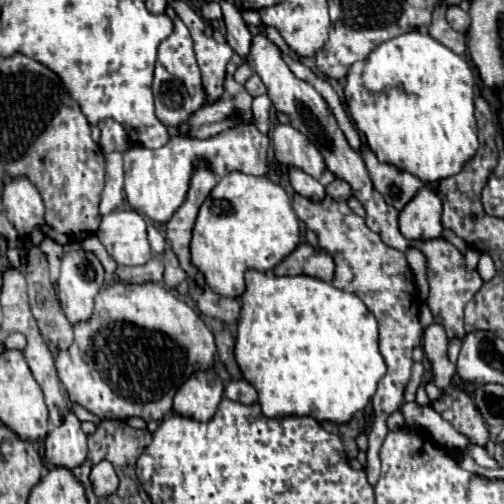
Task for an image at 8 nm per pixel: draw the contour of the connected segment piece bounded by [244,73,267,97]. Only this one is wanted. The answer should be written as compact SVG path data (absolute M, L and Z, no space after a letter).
M254 73L254 75L244 85L246 91L252 97L256 97L267 93L265 86L260 80L260 77L256 73Z

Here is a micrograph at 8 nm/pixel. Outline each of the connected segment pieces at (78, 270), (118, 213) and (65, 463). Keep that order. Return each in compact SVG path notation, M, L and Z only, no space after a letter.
M84 250L66 252L58 278L58 300L70 324L86 322L94 310L94 296L104 282L102 264Z
M114 210L112 214L104 216L102 224L100 224L98 232L96 232L96 238L104 244L108 254L116 260L116 270L118 270L118 266L140 266L140 264L146 264L152 258L152 250L150 250L150 244L148 244L148 238L146 238L146 222L136 210Z
M68 412L64 422L46 436L44 458L48 466L72 470L86 460L86 454L86 434L80 428L80 420L72 412Z

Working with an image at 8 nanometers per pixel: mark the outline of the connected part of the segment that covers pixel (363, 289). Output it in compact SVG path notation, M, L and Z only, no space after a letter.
M334 180L330 186L326 186L326 196L322 202L312 202L310 198L304 198L300 194L294 194L292 206L296 216L312 230L318 234L320 248L324 248L336 264L334 280L332 284L344 292L356 294L368 310L376 316L378 326L380 326L380 354L384 356L388 364L388 374L380 380L378 390L372 398L374 406L374 424L368 434L368 464L366 464L366 474L368 482L376 484L380 476L380 446L388 434L386 428L386 418L400 408L402 404L402 394L404 388L410 380L410 368L412 368L412 350L422 342L422 326L418 322L418 290L416 290L416 280L414 274L406 262L404 252L394 250L386 246L376 232L372 232L364 218L356 216L348 208L348 198L350 198L350 186L344 180Z

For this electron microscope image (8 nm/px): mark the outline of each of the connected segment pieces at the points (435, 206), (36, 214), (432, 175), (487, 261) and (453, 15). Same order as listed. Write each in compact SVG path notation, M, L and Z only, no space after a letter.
M420 188L416 198L400 212L400 232L408 240L432 240L442 234L442 202L430 188Z
M24 176L14 178L4 186L2 204L6 208L8 220L14 224L18 232L32 232L40 224L38 220L44 218L42 198L36 186Z
M408 32L382 42L366 60L354 62L344 84L346 108L370 150L380 158L416 174L422 182L438 182L458 174L478 150L478 126L474 118L474 76L468 62L428 34Z
M480 254L480 262L478 262L478 268L476 270L480 272L482 280L488 282L494 276L494 262L492 262L492 258L488 254Z
M450 6L446 12L446 20L456 32L466 32L470 26L470 16L460 6Z

